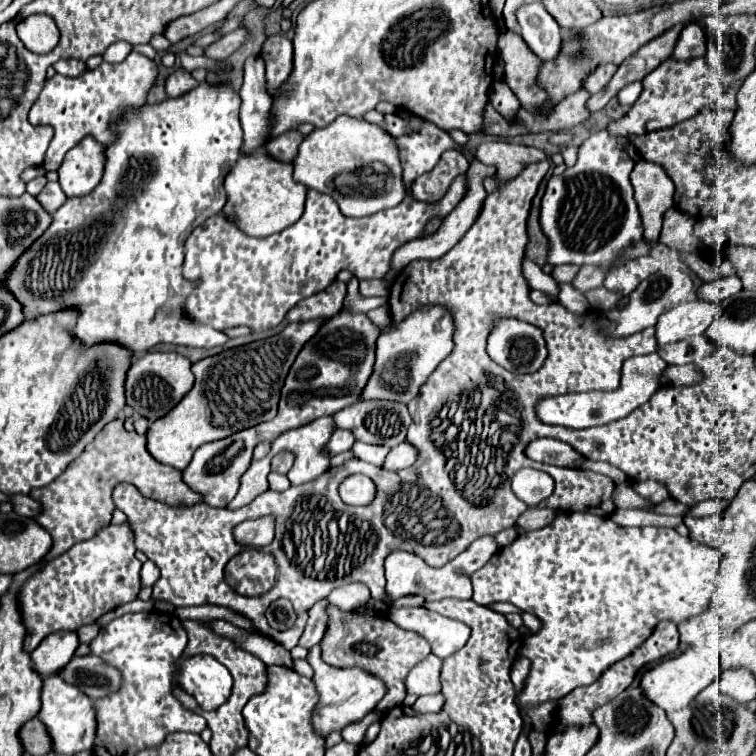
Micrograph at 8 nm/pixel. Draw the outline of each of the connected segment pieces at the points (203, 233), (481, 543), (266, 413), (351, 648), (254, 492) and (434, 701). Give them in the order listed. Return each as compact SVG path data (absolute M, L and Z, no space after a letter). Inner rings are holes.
M422 120L418 130L410 130L394 140L400 150L406 186L406 198L394 208L372 216L352 218L344 216L330 196L308 190L306 208L300 220L266 238L244 236L244 232L222 214L208 218L186 240L182 276L188 282L194 282L194 288L184 300L184 314L190 320L208 324L216 330L248 326L252 332L264 332L278 326L288 308L326 290L340 270L350 270L358 280L386 278L396 248L424 236L428 222L450 214L468 192L468 176L460 174L452 180L442 200L422 202L412 194L414 180L434 168L446 150L458 150L466 154L468 162L474 160L474 154L468 148L456 144L448 132L436 128L436 124L428 120Z
M482 536L480 540L472 542L470 548L464 550L464 554L456 556L450 564L446 564L442 568L430 568L416 554L396 550L384 562L384 568L386 568L386 598L396 600L396 598L406 596L406 594L422 594L426 598L426 602L436 602L436 600L444 600L444 598L458 598L458 600L472 598L472 574L476 570L480 570L496 550L498 550L498 546L496 546L494 538L492 536Z
M322 320L288 324L276 336L240 348L224 350L216 356L192 364L192 372L196 376L192 392L188 392L188 396L184 396L184 400L180 400L180 404L176 404L176 408L168 412L168 416L156 420L148 428L146 438L152 456L162 464L184 470L198 446L226 438L242 428L252 428L272 420L278 412L280 390L294 358L310 340L310 336L316 334L316 328L320 328L320 324Z
M336 606L328 608L332 612L332 624L322 640L322 656L328 656L328 664L336 668L364 668L372 676L380 678L386 684L386 694L378 702L380 712L388 712L394 706L400 706L406 696L406 676L408 672L424 660L430 652L428 640L418 632L404 630L382 616L358 616L342 612Z
M271 444L271 451L266 457L251 463L249 469L246 470L246 474L244 474L242 480L240 480L240 490L238 490L236 498L234 498L226 508L238 510L238 508L242 508L244 504L252 502L258 494L262 494L262 492L268 490L267 476L268 472L271 472L270 462L275 455L276 452L274 452Z
M434 694L434 696L420 696L414 704L412 710L416 712L436 712L440 710L444 704L444 696L442 694Z

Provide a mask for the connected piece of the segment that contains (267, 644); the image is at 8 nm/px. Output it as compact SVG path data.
M213 620L208 623L208 626L214 634L228 636L240 648L258 656L264 664L280 664L280 666L292 668L290 652L284 650L282 644L274 644L270 638L260 636L260 634L250 634L250 632L246 632L246 630L242 630L242 628L238 628L225 620Z

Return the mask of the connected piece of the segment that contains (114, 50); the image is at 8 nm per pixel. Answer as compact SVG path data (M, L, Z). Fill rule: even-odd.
M116 42L116 44L112 44L102 56L104 56L104 62L122 62L122 60L130 54L130 50L132 50L130 44Z

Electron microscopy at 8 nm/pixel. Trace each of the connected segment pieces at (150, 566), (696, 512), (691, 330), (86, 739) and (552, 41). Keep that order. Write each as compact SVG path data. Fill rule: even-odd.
M146 560L146 562L142 564L140 571L142 586L153 586L154 583L158 580L158 576L160 576L160 572L158 572L156 564L154 564L154 562L150 562L150 560Z
M719 498L706 500L690 507L687 515L692 517L708 516L716 512L722 512L729 504L730 501L720 500Z
M692 300L682 302L676 308L664 312L656 324L656 336L658 344L674 344L678 340L684 340L688 336L704 334L704 330L710 326L712 316L716 312L716 304Z
M48 676L42 688L42 708L38 712L40 722L46 726L46 732L52 740L52 750L56 754L74 754L82 750L90 750L94 742L96 718L92 700L80 692L76 686L66 684L60 676Z
M522 4L516 10L516 18L520 24L520 34L532 52L536 52L542 60L556 60L562 44L562 32L544 4Z

